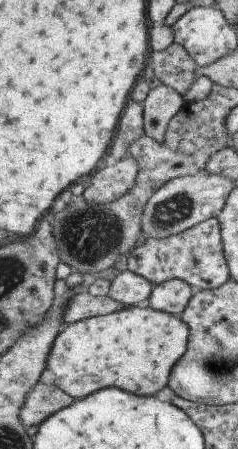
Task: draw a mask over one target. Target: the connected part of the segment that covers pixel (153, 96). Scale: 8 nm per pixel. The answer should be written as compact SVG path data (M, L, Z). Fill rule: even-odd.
M161 85L149 92L144 104L145 135L163 142L175 116L187 102L171 86Z

